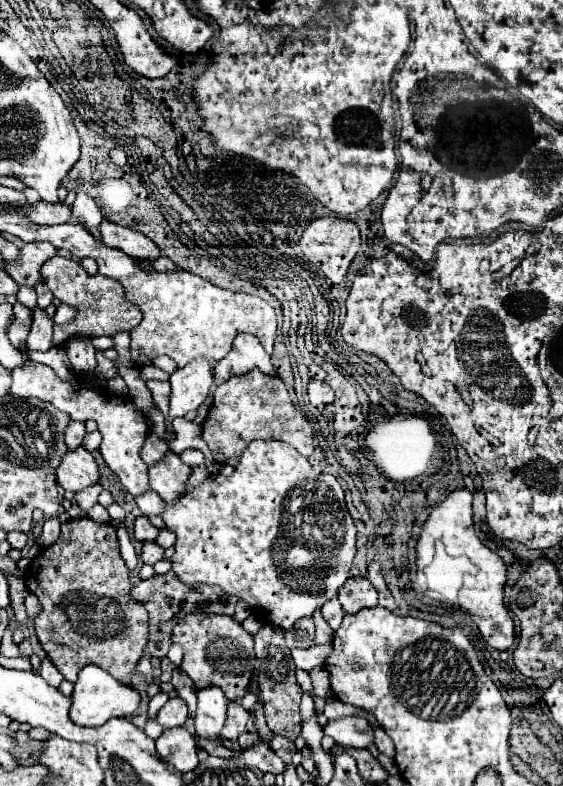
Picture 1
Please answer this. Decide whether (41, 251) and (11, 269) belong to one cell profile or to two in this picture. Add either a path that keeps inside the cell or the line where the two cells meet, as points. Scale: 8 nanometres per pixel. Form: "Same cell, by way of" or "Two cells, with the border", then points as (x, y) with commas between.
Same cell, by way of (28, 266)

